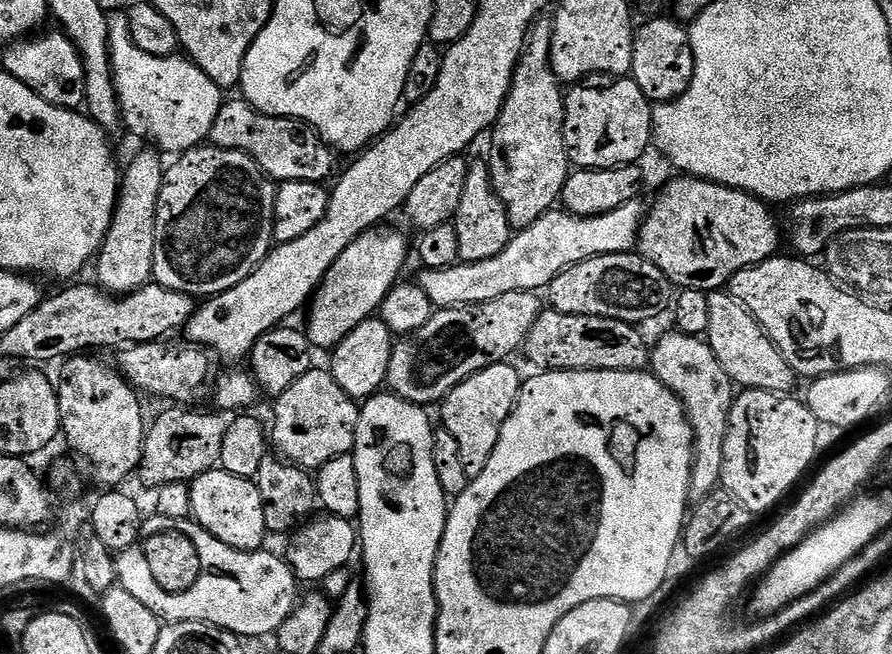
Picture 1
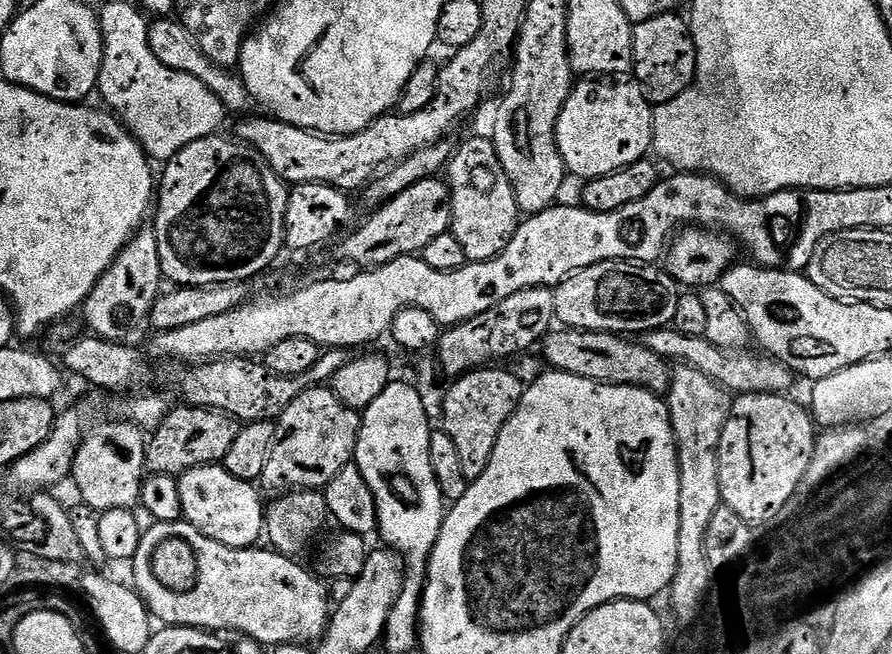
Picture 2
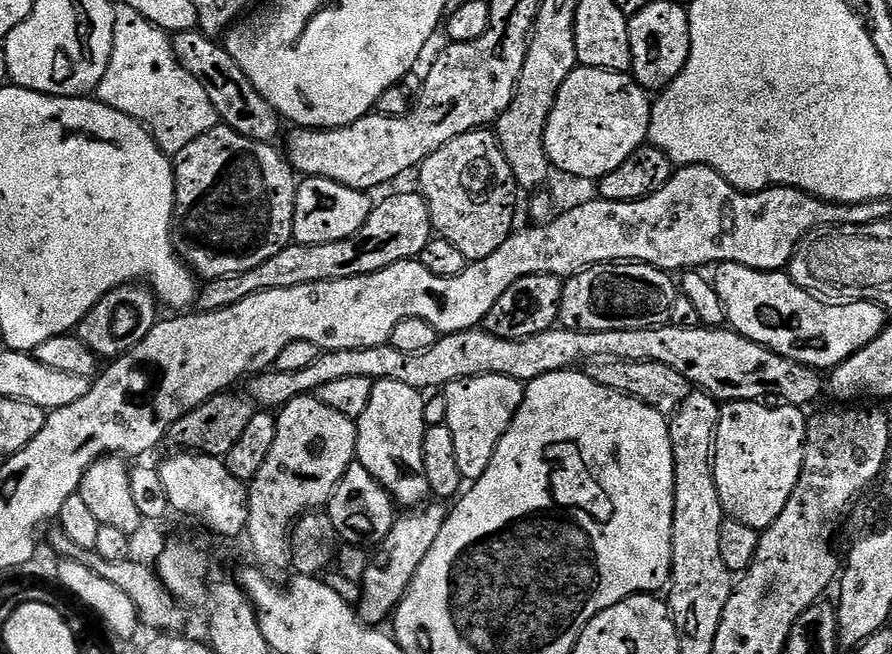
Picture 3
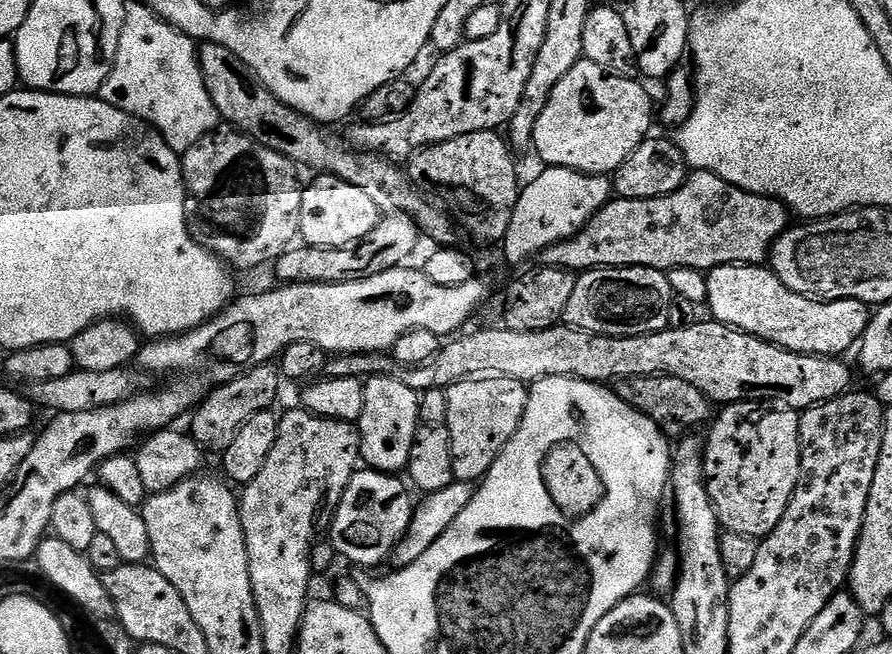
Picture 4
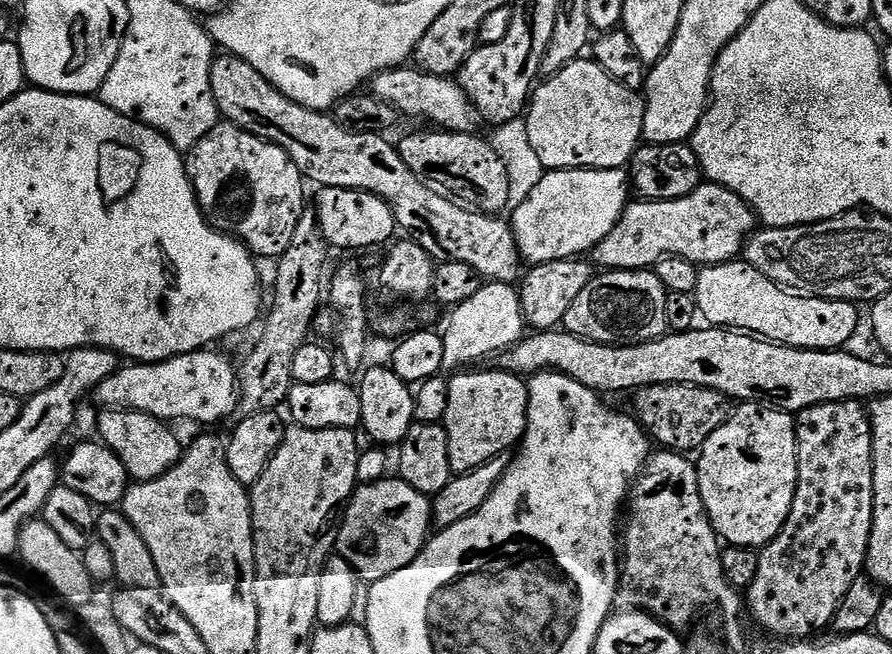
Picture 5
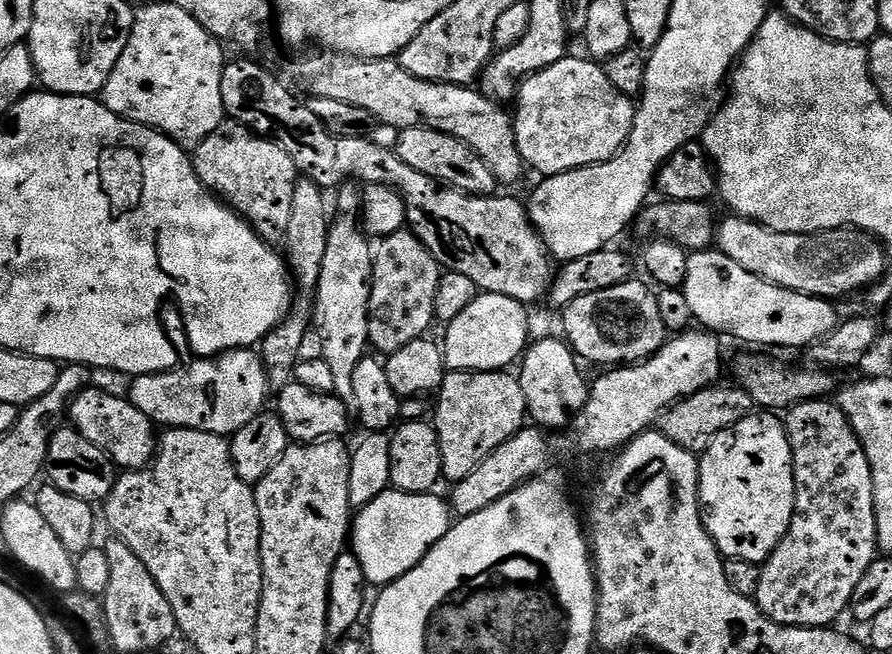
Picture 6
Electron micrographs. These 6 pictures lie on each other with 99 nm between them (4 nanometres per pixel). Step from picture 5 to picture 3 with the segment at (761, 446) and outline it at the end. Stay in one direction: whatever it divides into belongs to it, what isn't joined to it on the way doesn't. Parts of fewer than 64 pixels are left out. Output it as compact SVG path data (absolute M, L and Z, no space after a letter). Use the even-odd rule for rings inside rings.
M733 400L720 409L720 421L716 431L716 451L712 462L714 478L718 486L718 498L725 513L731 519L757 530L769 528L782 514L782 506L790 502L794 486L802 474L804 443L808 437L808 421L799 407L781 403L771 408L771 403L759 400Z

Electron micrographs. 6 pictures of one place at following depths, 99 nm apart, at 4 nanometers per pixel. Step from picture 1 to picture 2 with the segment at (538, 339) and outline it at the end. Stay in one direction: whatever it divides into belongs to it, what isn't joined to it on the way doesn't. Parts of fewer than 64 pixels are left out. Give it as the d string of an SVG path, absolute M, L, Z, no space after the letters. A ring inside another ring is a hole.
M561 327L557 330L549 331L542 341L544 348L544 360L548 363L549 369L557 372L566 372L570 376L586 378L599 384L633 384L635 388L645 388L646 391L654 393L658 398L663 397L672 384L672 368L669 361L663 356L654 354L643 342L634 341L624 334L615 332L587 332L581 328Z

